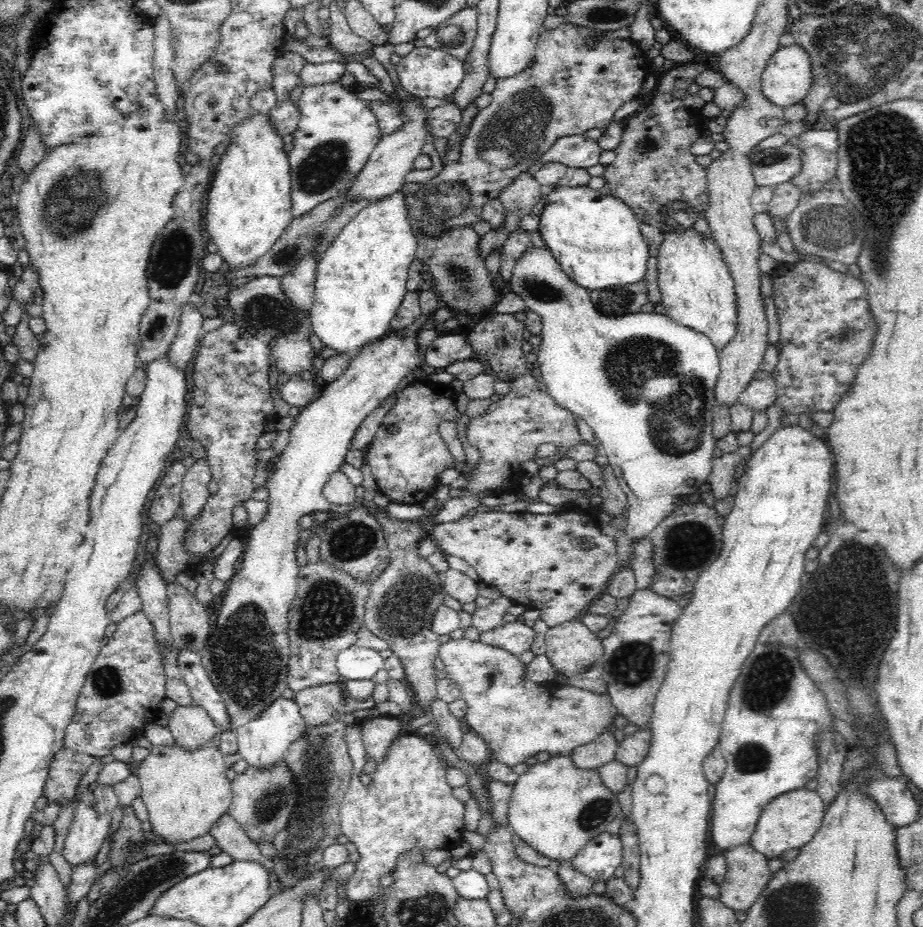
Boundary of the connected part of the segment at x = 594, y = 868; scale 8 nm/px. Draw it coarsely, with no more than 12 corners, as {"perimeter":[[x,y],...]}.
{"perimeter":[[603,832],[568,862],[594,882],[614,876],[623,859],[618,834]]}

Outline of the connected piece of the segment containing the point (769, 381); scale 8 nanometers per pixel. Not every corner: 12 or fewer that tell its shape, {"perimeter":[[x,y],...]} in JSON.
{"perimeter":[[758,369],[737,402],[766,411],[776,399],[771,372]]}

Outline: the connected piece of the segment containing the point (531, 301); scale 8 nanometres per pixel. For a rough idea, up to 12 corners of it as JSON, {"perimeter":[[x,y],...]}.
{"perimeter":[[548,249],[508,286],[545,390],[651,536],[707,482],[720,357],[668,315],[606,318]]}

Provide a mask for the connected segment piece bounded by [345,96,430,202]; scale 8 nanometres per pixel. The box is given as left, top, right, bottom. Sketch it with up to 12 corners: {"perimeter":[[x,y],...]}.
{"perimeter":[[421,97],[400,101],[402,128],[384,135],[345,202],[404,186],[428,129]]}

